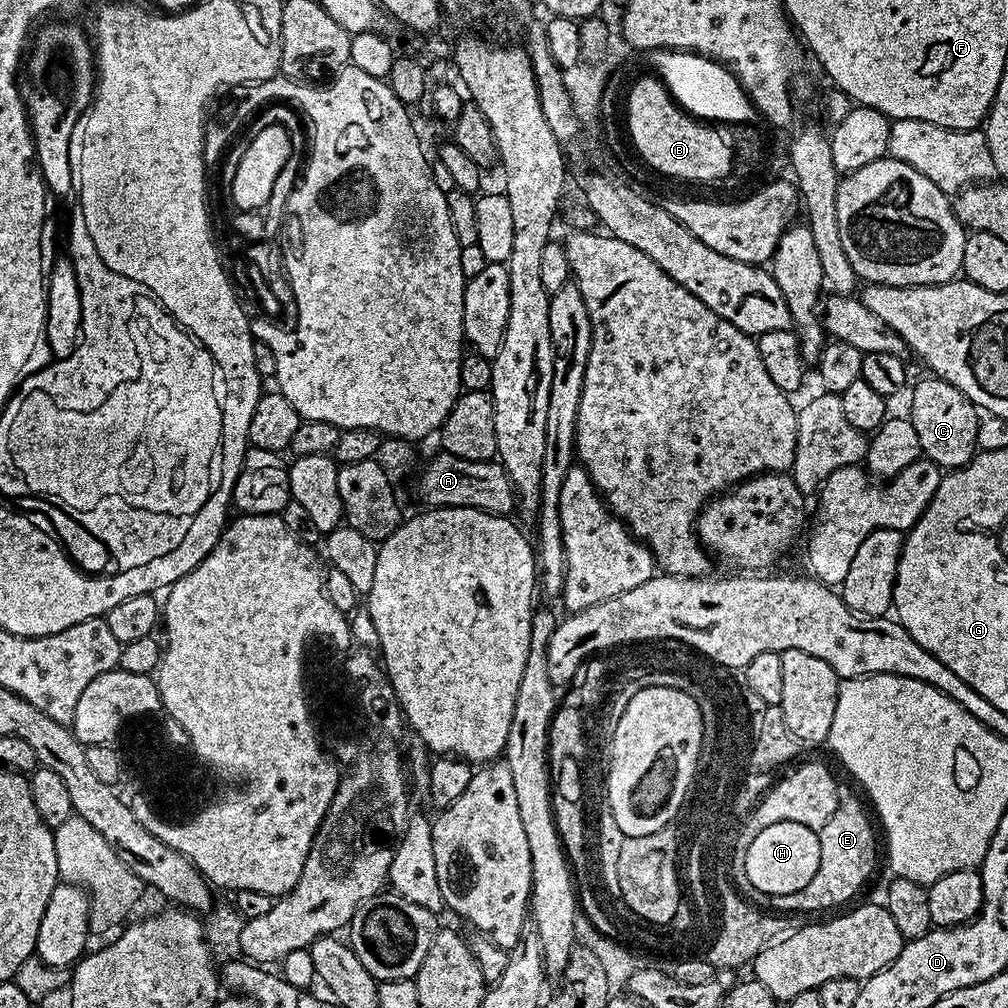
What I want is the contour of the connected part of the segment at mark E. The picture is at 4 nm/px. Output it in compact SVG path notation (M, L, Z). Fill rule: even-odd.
M846 786L838 787L838 798L840 801L834 814L830 814L826 826L818 829L820 857L818 870L814 870L814 878L810 878L810 882L806 882L802 890L785 896L770 896L762 900L764 904L779 905L780 908L794 908L800 914L824 912L827 908L836 908L839 904L846 903L864 883L863 888L873 879L872 871L876 868L878 832L877 829L876 832L872 829L872 824L868 821L869 809L867 807L864 809L860 805L859 798Z

